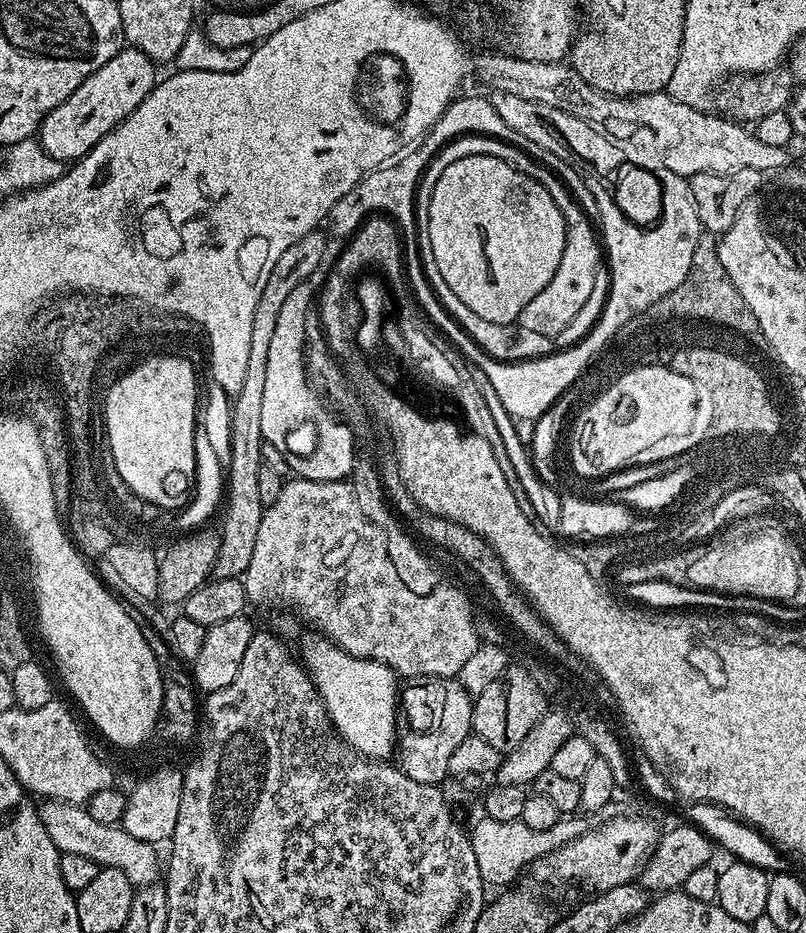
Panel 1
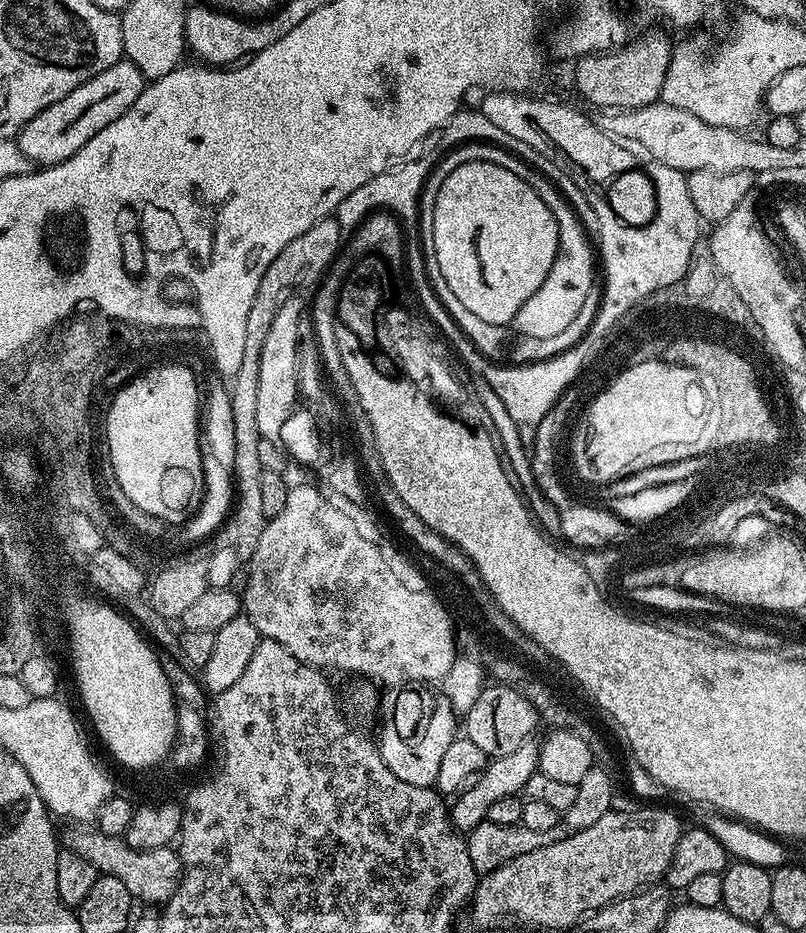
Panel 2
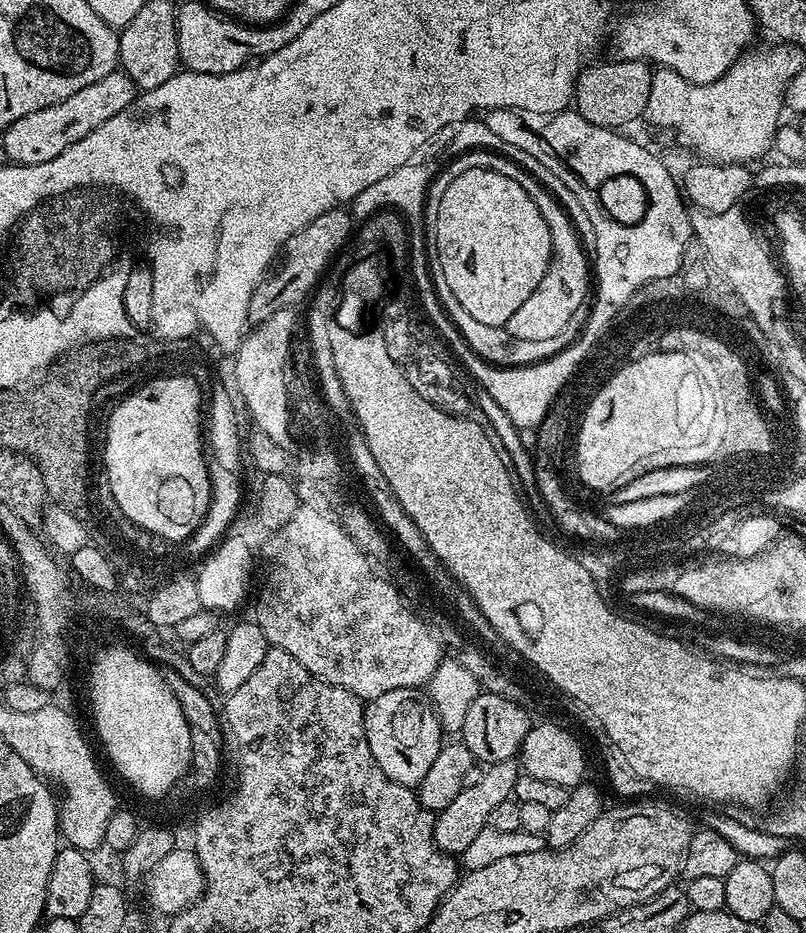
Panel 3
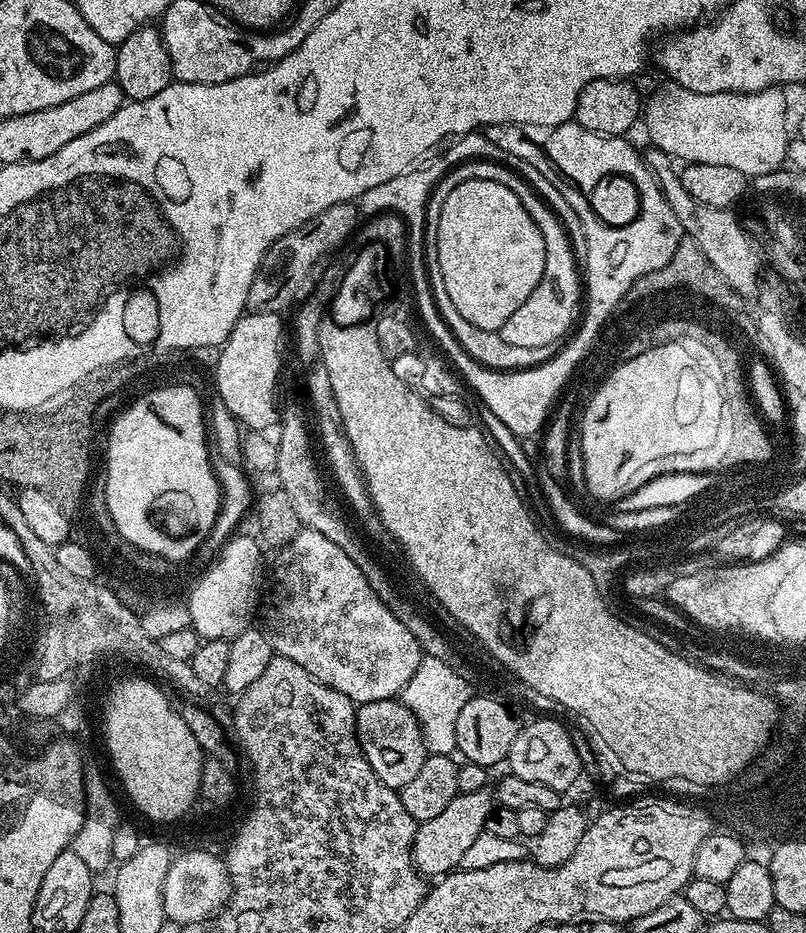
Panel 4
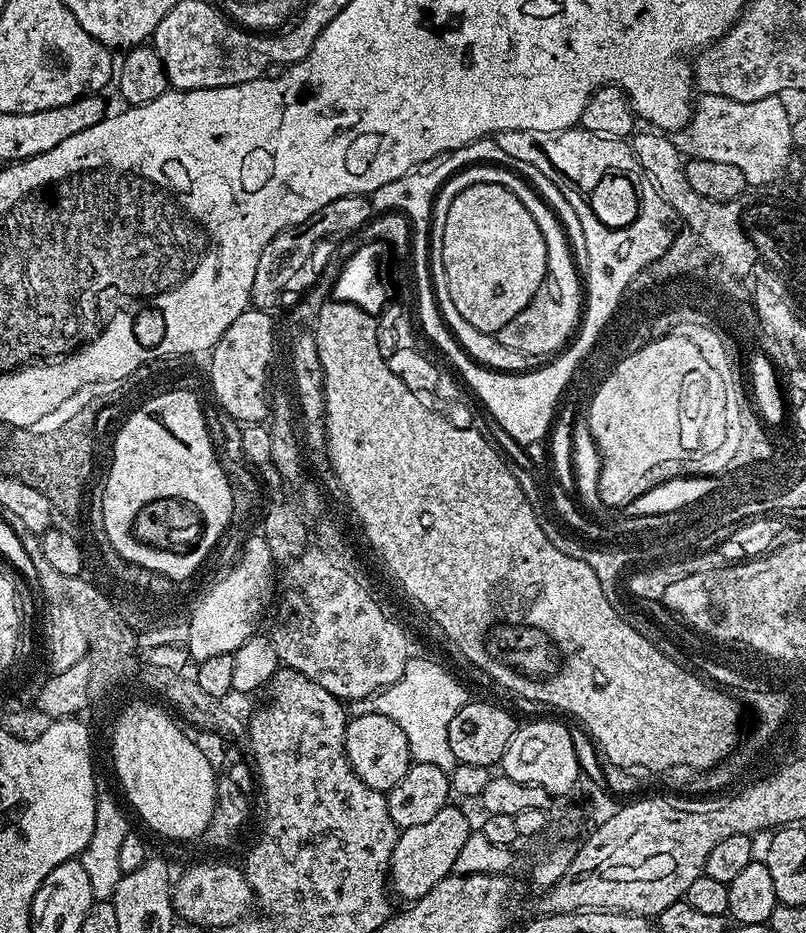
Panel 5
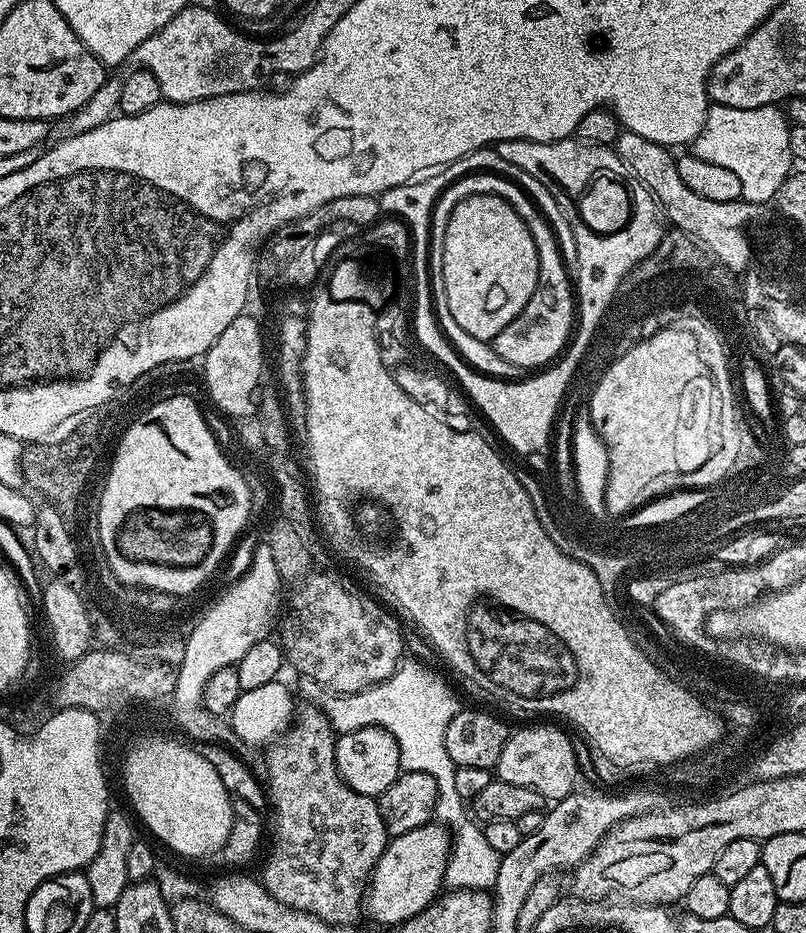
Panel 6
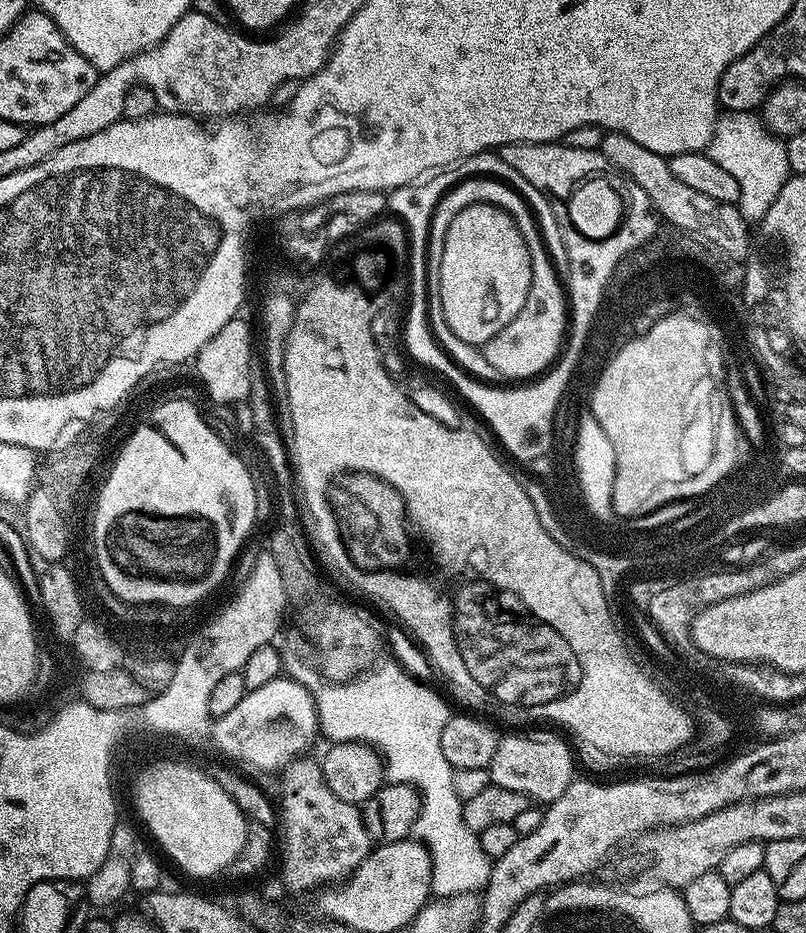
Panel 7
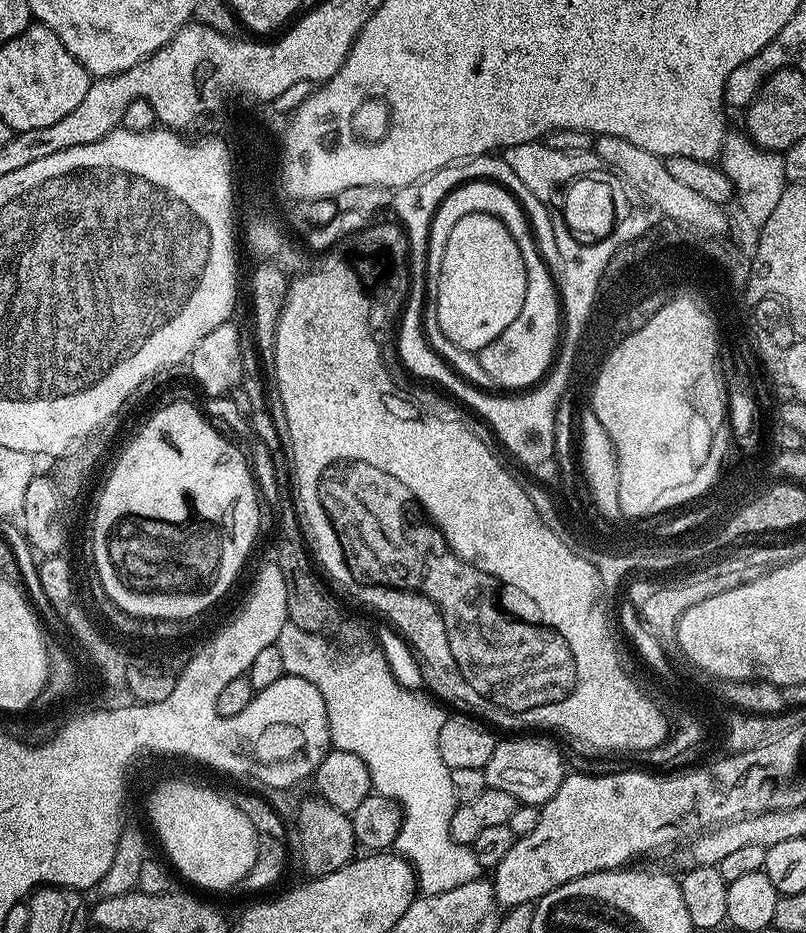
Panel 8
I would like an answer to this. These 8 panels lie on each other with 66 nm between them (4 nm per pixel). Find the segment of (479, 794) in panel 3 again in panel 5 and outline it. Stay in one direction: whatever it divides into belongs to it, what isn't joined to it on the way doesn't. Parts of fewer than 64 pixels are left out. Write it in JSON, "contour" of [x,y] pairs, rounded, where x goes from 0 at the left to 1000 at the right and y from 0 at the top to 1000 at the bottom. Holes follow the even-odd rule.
{"contour":[[[557,864],[543,868],[533,881],[524,881],[524,885],[509,885],[500,889],[491,897],[491,910],[484,927],[484,952],[501,967],[522,965],[548,941],[562,938],[568,915],[573,915],[573,907],[588,894],[588,883],[571,866]]]}

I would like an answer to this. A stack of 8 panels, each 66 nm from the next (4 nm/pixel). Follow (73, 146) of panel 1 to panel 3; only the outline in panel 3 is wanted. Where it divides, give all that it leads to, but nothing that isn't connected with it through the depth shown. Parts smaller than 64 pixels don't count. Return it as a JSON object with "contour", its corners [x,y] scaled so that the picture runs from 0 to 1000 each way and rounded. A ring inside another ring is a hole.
{"contour":[[[153,75],[132,79],[132,84],[122,84],[122,88],[97,96],[97,101],[87,101],[87,105],[77,105],[77,109],[67,109],[67,114],[42,118],[42,122],[32,122],[22,126],[22,131],[4,138],[5,163],[10,166],[9,170],[17,176],[62,174],[62,169],[72,169],[77,161],[92,156],[92,152],[122,139],[127,131],[136,131],[141,122],[151,122],[151,118],[160,116],[170,102],[171,96],[166,88]]]}

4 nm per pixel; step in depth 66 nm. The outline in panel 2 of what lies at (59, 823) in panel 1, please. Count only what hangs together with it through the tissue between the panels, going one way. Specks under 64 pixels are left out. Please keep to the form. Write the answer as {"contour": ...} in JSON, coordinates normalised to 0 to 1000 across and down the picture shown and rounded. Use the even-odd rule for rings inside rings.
{"contour":[[[84,885],[81,892],[77,892],[77,905],[83,912],[96,913],[112,928],[119,930],[120,936],[133,937],[146,941],[146,945],[156,949],[156,954],[161,954],[165,966],[179,968],[179,971],[202,971],[207,969],[208,964],[218,957],[218,952],[223,947],[226,938],[226,927],[223,924],[222,912],[217,908],[174,910],[163,909],[158,899],[146,896],[134,896],[114,885]]]}

